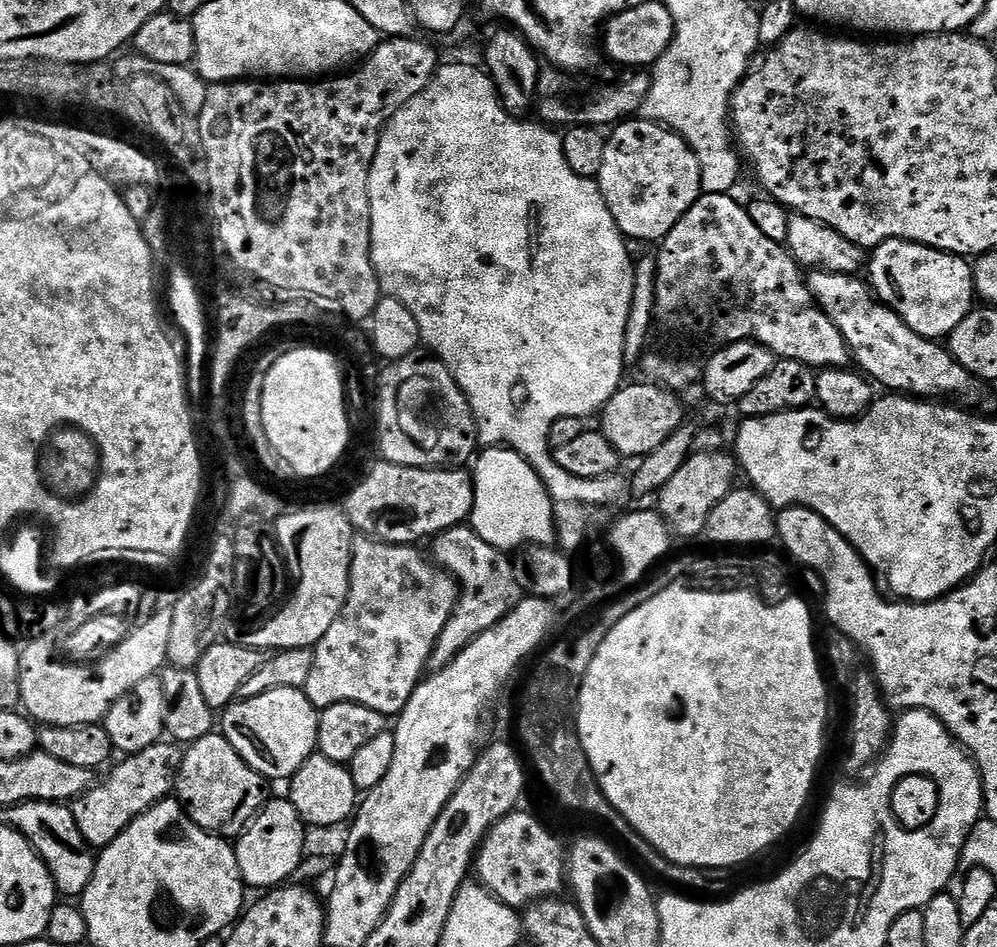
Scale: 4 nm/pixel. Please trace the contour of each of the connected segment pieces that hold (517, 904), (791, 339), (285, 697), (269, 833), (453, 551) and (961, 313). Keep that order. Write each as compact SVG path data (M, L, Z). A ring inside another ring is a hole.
M517 810L493 824L474 857L479 883L506 906L523 910L536 900L556 898L566 888L566 848L528 812Z
M710 192L700 195L694 202L694 206L690 206L690 210L686 210L686 214L682 214L682 218L678 220L674 230L670 230L670 234L666 234L666 238L659 241L657 248L660 249L655 249L654 252L656 257L657 321L663 322L665 320L666 323L672 324L672 328L676 332L685 332L686 335L697 336L700 340L713 340L713 345L716 346L752 340L756 344L769 348L779 359L796 360L799 364L807 364L813 370L849 367L850 353L848 346L844 343L838 326L834 326L834 322L830 322L830 318L820 309L819 304L816 303L812 296L812 291L808 288L808 281L801 265L797 264L791 252L788 251L784 244L779 244L772 241L771 238L766 238L766 234L762 234L762 230L758 230L758 226L754 226L747 207L743 203L740 205L734 197L735 195L723 192Z
M275 688L249 700L237 699L223 709L222 735L258 774L269 781L291 781L293 774L317 751L320 712L298 688Z
M269 799L255 818L248 823L248 827L240 833L234 844L245 885L249 889L271 890L291 881L306 855L304 832L306 833L305 822L298 814L298 810L294 810L291 800Z
M471 526L447 528L431 544L435 567L447 573L458 585L456 607L432 648L430 664L438 669L446 667L470 641L490 630L490 626L497 624L513 608L518 585L510 560L508 564L509 557L499 548L482 542Z
M887 240L886 242L882 242L877 248L871 249L870 259L866 264L866 272L869 272L869 274L872 275L870 287L873 293L878 297L880 303L893 308L893 310L902 318L902 322L906 322L906 326L910 326L910 330L914 330L914 334L925 336L927 340L934 340L937 342L947 338L954 330L954 326L958 326L958 322L962 322L962 318L966 318L966 314L972 311L974 307L974 301L977 299L977 295L976 284L972 281L972 270L973 265L969 263L965 257L951 256L949 252L940 252L936 248L928 248L925 244L915 244L913 240Z

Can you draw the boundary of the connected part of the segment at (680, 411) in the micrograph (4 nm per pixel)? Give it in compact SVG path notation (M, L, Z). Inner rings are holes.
M625 383L604 403L598 416L600 419L598 431L624 458L649 456L654 450L658 450L658 446L662 446L662 442L666 442L666 438L670 438L670 434L674 434L674 430L678 430L686 420L684 408L680 405L681 397L677 393L661 388L658 384L643 383Z

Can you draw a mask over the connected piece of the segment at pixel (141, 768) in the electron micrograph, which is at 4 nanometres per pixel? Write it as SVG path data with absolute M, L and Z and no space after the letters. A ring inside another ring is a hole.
M175 743L146 746L146 750L125 755L121 764L113 763L103 773L101 784L100 781L93 783L91 788L71 801L74 822L78 822L78 830L82 830L82 838L88 847L93 850L109 848L114 838L118 838L118 834L122 834L142 813L153 808L158 801L169 799L176 786L181 759L181 749Z

